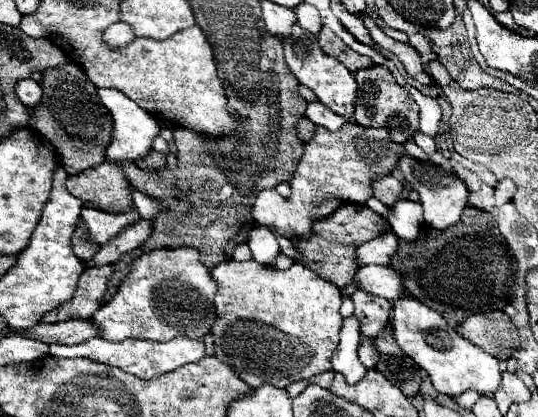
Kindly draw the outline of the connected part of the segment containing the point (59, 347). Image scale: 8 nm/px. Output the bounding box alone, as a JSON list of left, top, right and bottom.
[49,336,205,378]

